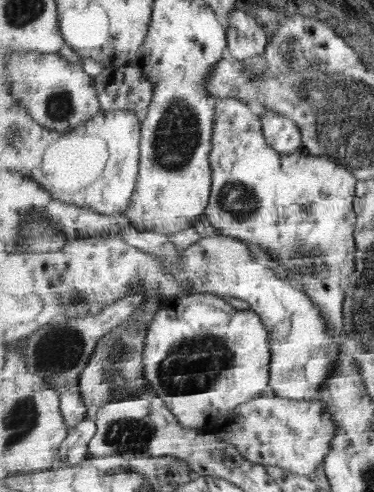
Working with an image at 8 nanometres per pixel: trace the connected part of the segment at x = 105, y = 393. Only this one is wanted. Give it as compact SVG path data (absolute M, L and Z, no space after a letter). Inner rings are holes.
M123 324L101 338L95 348L95 355L91 358L88 368L82 373L79 380L83 401L85 401L88 410L86 418L95 421L97 420L97 411L107 405L109 401L136 396L136 394L151 388L149 380L144 378L145 337L148 336L148 332L149 326L137 328L131 324ZM140 373L142 373L142 377L136 378Z

